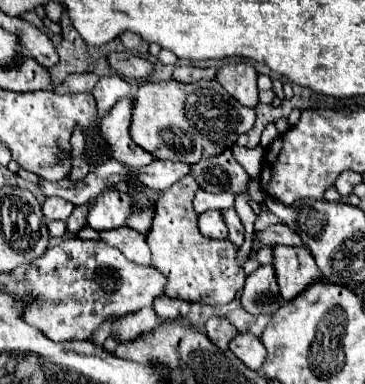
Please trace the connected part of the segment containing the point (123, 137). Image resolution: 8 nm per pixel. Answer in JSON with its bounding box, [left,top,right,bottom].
[100,95,154,169]

